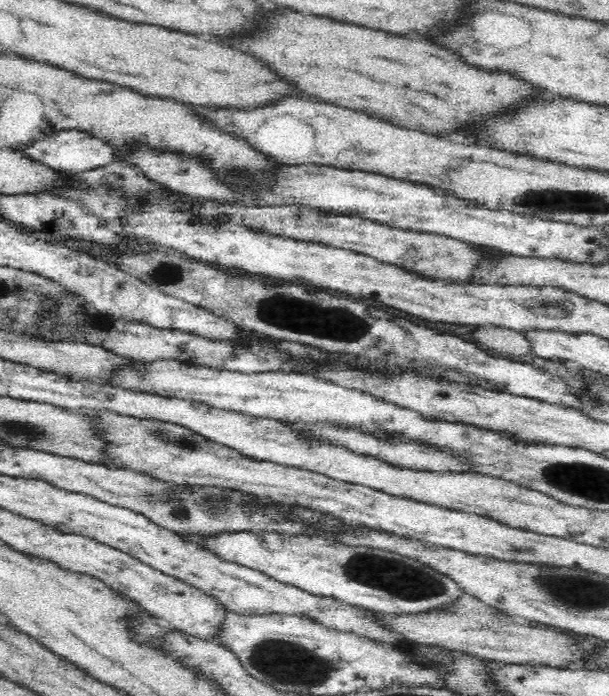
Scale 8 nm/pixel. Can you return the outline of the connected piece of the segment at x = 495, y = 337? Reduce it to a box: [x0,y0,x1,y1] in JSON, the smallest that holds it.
[474,327,532,356]

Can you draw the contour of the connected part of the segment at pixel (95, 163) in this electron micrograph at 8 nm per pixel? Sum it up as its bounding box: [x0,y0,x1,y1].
[22,130,117,173]

